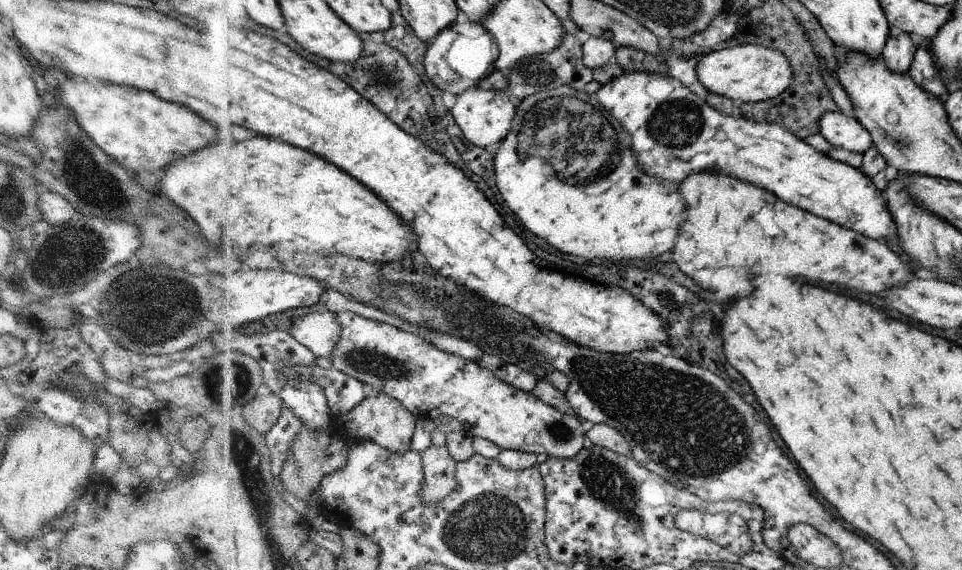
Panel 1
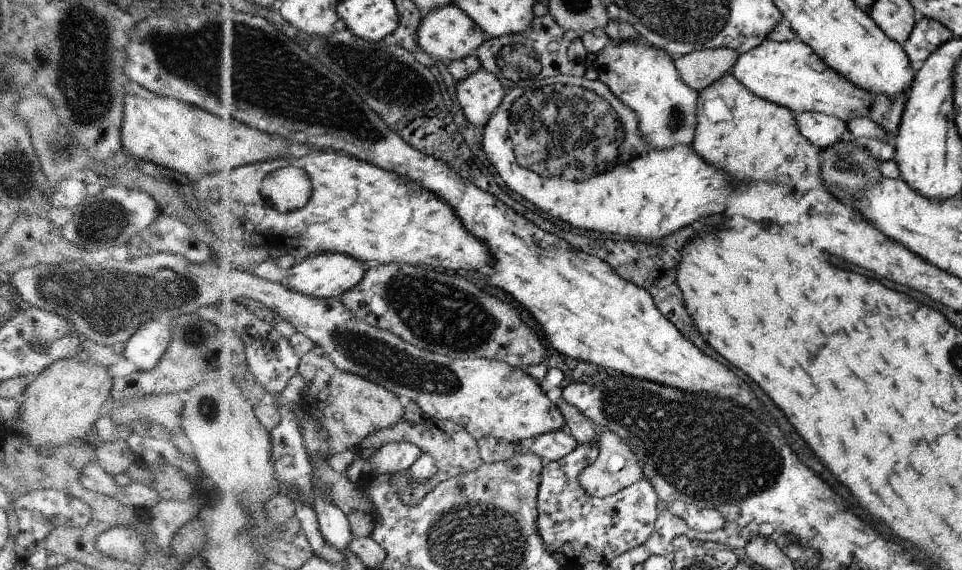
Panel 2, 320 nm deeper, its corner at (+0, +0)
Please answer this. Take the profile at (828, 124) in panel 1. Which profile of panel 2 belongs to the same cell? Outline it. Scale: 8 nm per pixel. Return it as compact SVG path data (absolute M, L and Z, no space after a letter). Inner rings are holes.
M804 111L797 113L796 119L798 130L821 149L841 140L855 138L842 119L824 113Z

